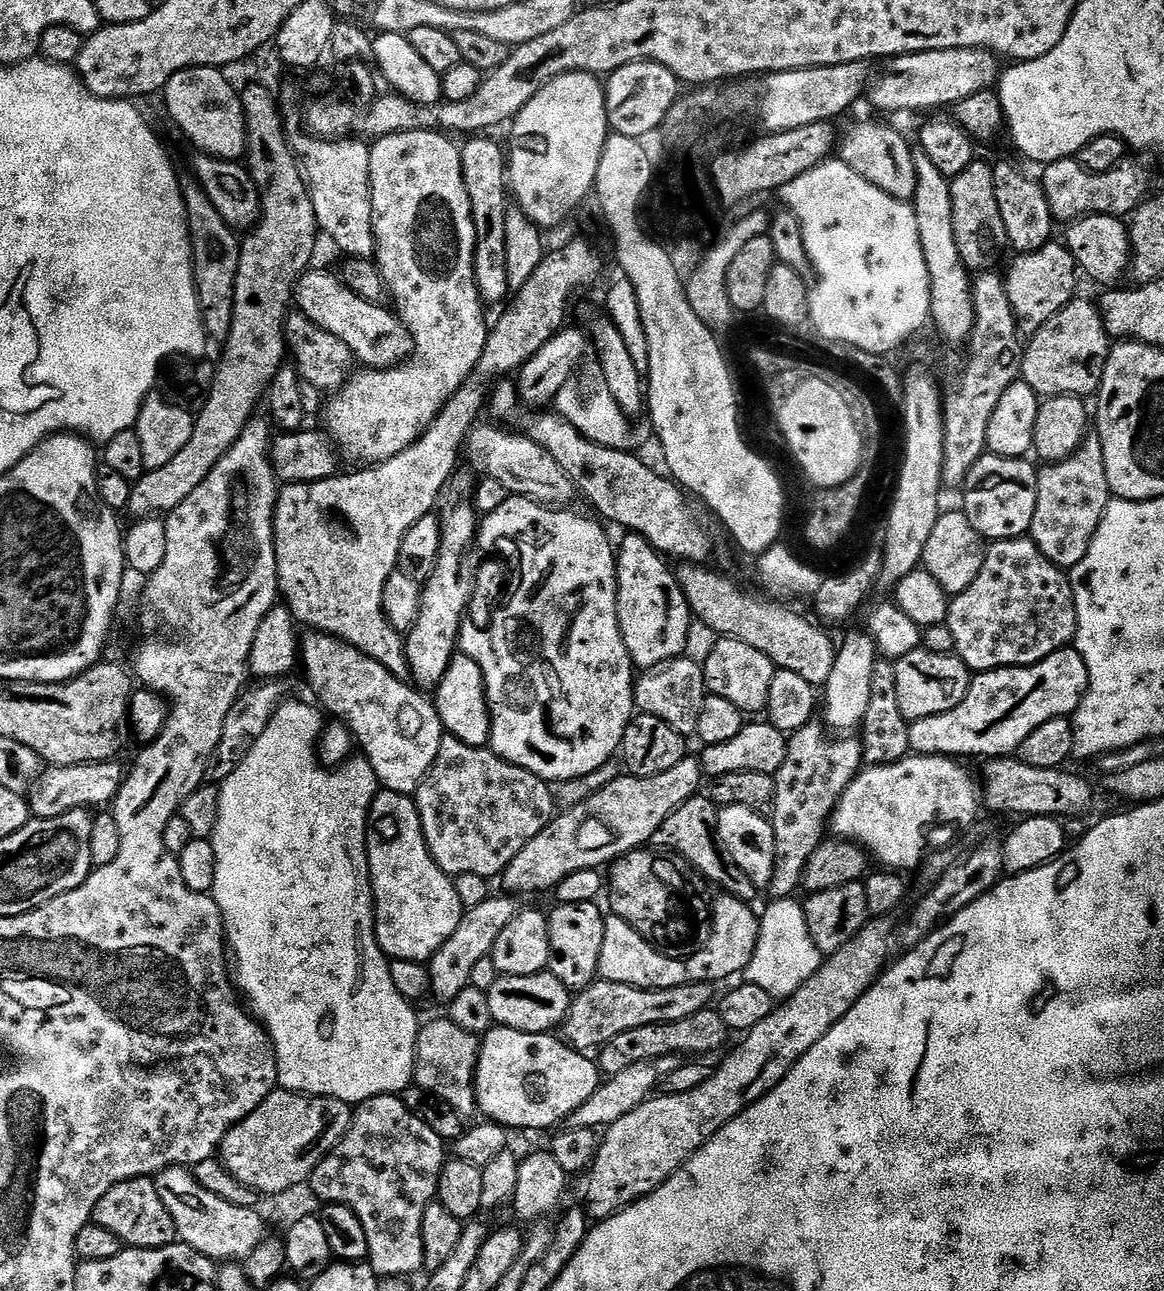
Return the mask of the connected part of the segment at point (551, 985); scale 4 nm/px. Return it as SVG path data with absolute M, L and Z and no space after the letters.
M550 971L529 976L500 976L487 989L490 1014L499 1027L513 1028L523 1032L553 1031L552 1027L563 1021L568 1007L572 1005L570 990Z

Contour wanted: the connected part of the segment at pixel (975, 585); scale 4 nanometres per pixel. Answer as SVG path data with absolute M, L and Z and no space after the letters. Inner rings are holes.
M1021 538L1018 540L993 540L987 545L982 570L978 570L978 578L967 585L957 596L953 595L948 601L948 619L946 629L952 635L952 640L956 643L954 647L955 655L959 656L973 673L993 672L996 668L1025 668L1027 664L1036 664L1042 658L1054 654L1060 648L1069 647L1076 639L1076 603L1072 593L1072 581L1069 573L1065 569L1050 563L1038 550L1038 546L1030 538Z

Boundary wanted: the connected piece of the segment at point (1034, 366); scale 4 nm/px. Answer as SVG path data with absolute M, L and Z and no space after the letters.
M1075 298L1060 309L1049 315L1048 321L1032 336L1032 341L1027 341L1022 352L1020 362L1020 376L1041 398L1049 396L1079 396L1081 398L1091 397L1099 392L1100 383L1104 377L1104 367L1108 361L1108 350L1110 337L1104 328L1104 317L1101 316L1099 307L1088 300Z

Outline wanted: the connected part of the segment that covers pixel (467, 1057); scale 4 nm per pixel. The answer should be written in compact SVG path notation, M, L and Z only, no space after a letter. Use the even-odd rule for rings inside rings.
M450 1018L432 1020L423 1025L416 1039L415 1087L426 1090L446 1102L461 1118L478 1112L478 1061L482 1044L473 1033L462 1030Z

